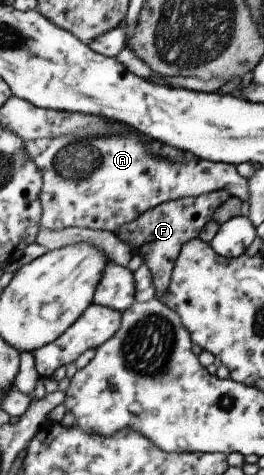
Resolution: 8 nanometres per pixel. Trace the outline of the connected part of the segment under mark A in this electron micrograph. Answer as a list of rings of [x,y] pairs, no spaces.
[[[133,129],[113,133],[113,137],[103,138],[99,135],[79,134],[61,135],[60,137],[38,138],[23,141],[23,151],[35,165],[35,169],[42,175],[41,188],[37,199],[41,207],[39,225],[48,230],[61,230],[66,227],[79,229],[113,229],[131,223],[141,213],[159,205],[160,203],[183,199],[183,197],[199,196],[202,194],[227,191],[230,196],[247,202],[247,191],[244,188],[244,178],[239,177],[235,166],[222,162],[197,160],[196,158],[184,158],[181,163],[163,159],[159,155],[153,155],[147,149],[147,143],[143,139],[135,137]]]

